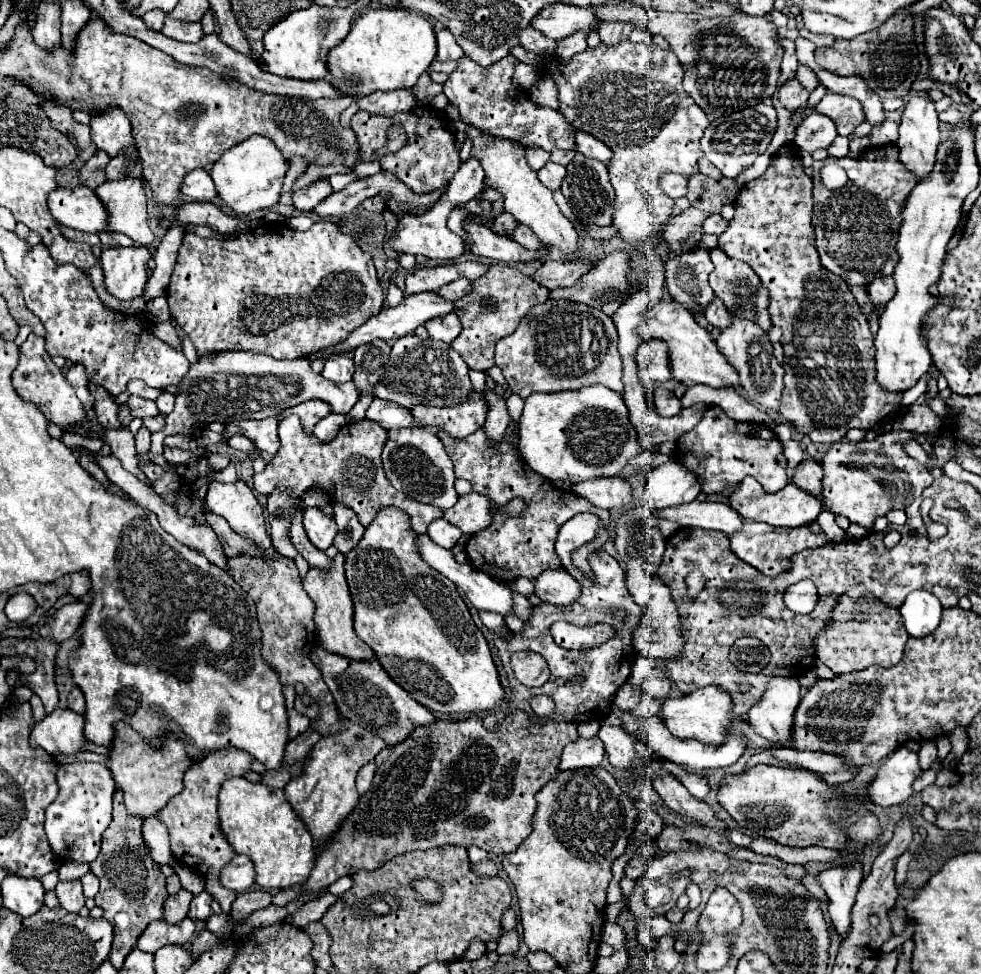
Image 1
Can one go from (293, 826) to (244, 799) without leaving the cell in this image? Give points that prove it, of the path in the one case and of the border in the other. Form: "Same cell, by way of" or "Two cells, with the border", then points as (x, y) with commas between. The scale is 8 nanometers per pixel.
Same cell, by way of (291, 821), (276, 827)

